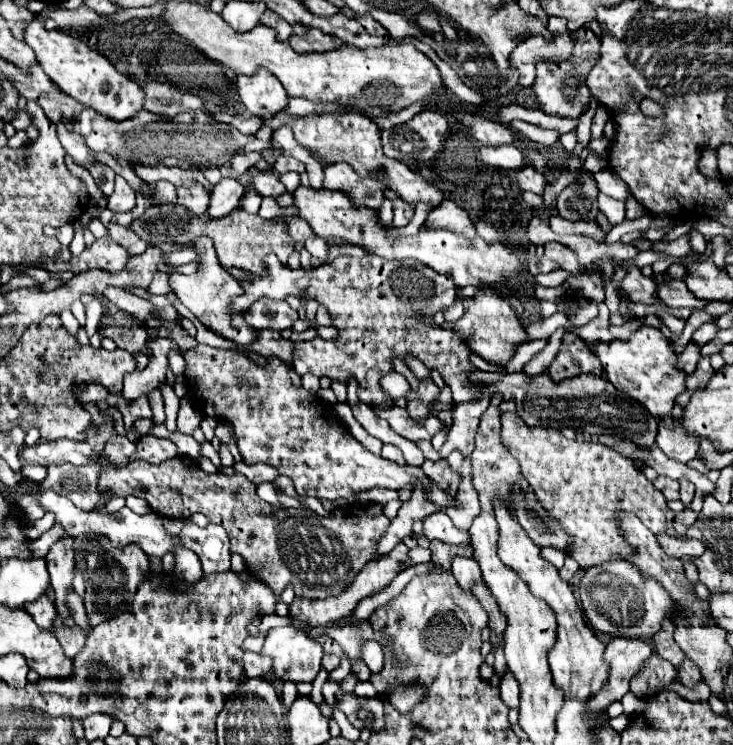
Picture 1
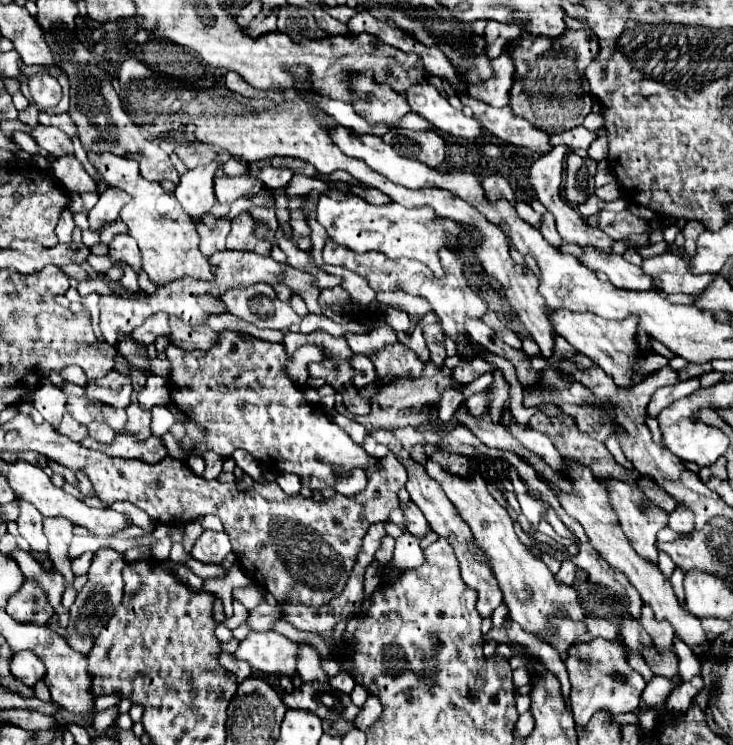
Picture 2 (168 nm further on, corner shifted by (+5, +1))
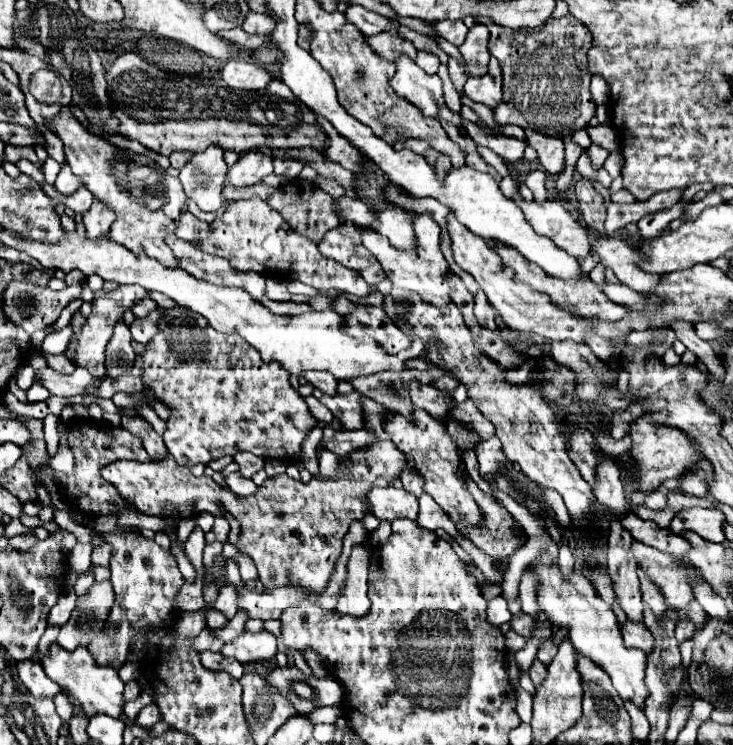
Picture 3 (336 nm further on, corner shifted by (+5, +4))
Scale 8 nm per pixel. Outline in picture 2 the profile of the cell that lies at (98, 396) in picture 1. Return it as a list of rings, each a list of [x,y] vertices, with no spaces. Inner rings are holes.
[[[68,366],[68,368],[62,368],[60,370],[60,376],[72,384],[78,384],[78,386],[84,386],[88,382],[88,376],[84,374],[82,368],[78,366]]]

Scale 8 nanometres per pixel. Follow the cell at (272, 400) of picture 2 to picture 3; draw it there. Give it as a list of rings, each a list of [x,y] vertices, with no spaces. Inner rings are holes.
[[[180,305],[164,309],[164,317],[160,319],[160,331],[146,345],[146,351],[142,355],[136,355],[134,367],[128,373],[116,379],[106,377],[100,387],[94,387],[94,391],[84,391],[82,397],[90,395],[110,399],[118,391],[124,391],[128,395],[148,393],[148,397],[152,391],[152,397],[170,409],[170,419],[166,421],[164,431],[164,443],[174,461],[186,467],[198,465],[200,461],[208,465],[212,459],[234,455],[236,451],[250,451],[258,457],[296,457],[300,453],[302,439],[316,425],[316,419],[308,411],[306,401],[290,385],[286,371],[282,371],[278,363],[262,361],[258,351],[254,351],[254,347],[250,347],[242,337],[216,333],[200,315]],[[172,353],[182,353],[186,357],[202,355],[204,359],[172,363]]]

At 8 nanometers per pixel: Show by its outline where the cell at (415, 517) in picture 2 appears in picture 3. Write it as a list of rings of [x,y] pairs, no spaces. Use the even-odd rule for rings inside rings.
[[[374,487],[366,497],[366,509],[378,519],[412,519],[418,517],[418,499],[412,493],[396,487]]]

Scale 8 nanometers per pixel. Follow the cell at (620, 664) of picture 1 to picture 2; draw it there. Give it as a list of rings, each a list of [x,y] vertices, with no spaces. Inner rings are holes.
[[[595,638],[589,642],[578,643],[576,647],[573,646],[568,650],[568,660],[566,660],[566,668],[572,682],[570,700],[572,700],[572,712],[574,712],[576,724],[578,726],[588,724],[592,714],[598,710],[604,710],[610,714],[636,710],[646,682],[638,672],[630,668],[624,640]],[[586,660],[589,662],[588,666],[586,666]]]

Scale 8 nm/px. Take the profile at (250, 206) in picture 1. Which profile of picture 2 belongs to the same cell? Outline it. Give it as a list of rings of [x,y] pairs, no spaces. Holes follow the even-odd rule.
[[[231,158],[223,164],[224,172],[229,176],[249,175],[250,170],[247,165],[242,164],[238,159]]]

